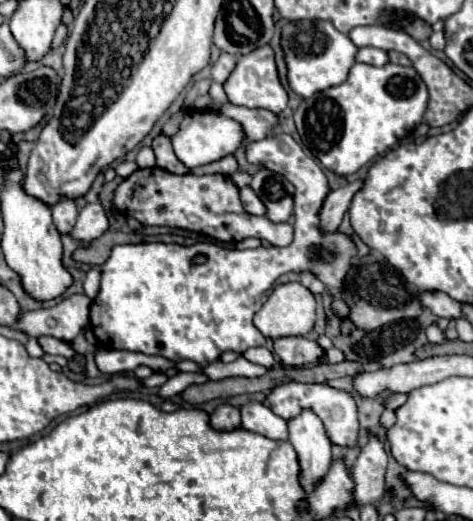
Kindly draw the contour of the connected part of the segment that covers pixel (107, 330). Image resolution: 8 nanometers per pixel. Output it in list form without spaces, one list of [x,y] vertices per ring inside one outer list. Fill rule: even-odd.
[[[268,134],[268,138],[262,138],[260,142],[250,142],[246,146],[246,160],[250,164],[260,164],[272,172],[282,174],[288,178],[296,192],[294,192],[294,242],[286,248],[254,248],[254,250],[228,250],[214,242],[198,242],[194,246],[178,246],[178,244],[162,244],[162,242],[148,242],[148,244],[126,244],[126,246],[114,246],[110,258],[100,266],[102,270],[102,284],[100,292],[90,308],[90,322],[96,338],[102,342],[104,348],[116,348],[116,350],[130,350],[130,352],[142,352],[142,354],[158,354],[168,360],[194,360],[198,364],[208,364],[220,358],[224,352],[244,352],[252,346],[264,346],[266,338],[260,334],[260,330],[252,324],[254,314],[262,308],[262,296],[268,292],[274,284],[274,280],[286,272],[312,272],[316,274],[328,292],[334,296],[334,312],[340,318],[348,316],[348,306],[340,300],[342,280],[348,272],[350,258],[356,256],[354,242],[340,234],[322,234],[318,228],[318,210],[322,206],[322,200],[330,192],[328,180],[320,166],[304,154],[304,150],[298,146],[298,142],[288,134]],[[196,254],[206,254],[208,262],[200,266],[192,266],[190,260]]]

